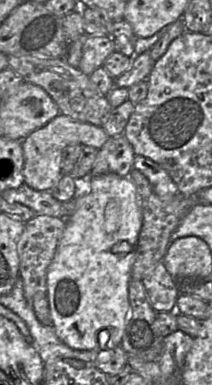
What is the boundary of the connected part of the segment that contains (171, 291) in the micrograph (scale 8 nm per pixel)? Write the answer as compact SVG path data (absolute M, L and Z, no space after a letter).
M160 262L141 281L149 302L157 313L174 312L177 298L181 294L178 281L169 273L164 262Z

